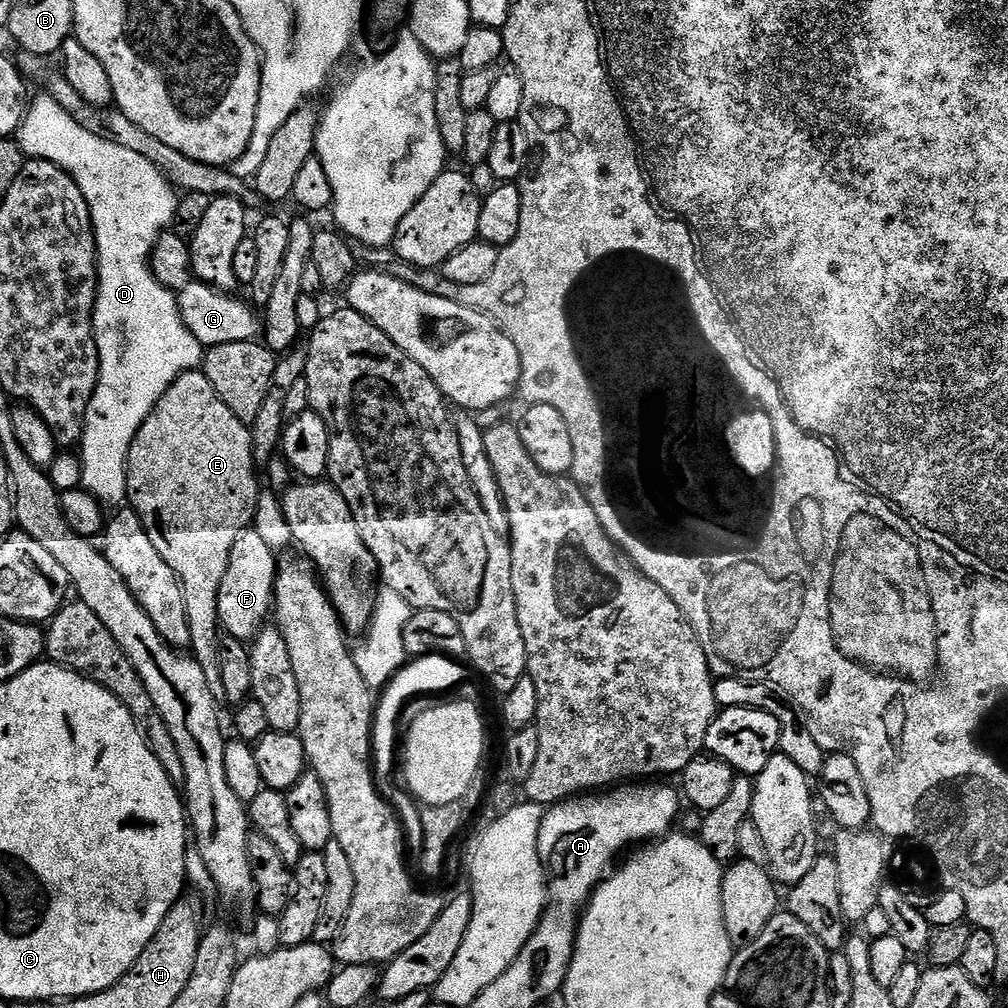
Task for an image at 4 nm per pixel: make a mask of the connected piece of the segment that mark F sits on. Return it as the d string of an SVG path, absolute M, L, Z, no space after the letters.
M255 527L242 530L230 550L230 566L226 566L226 578L218 590L218 618L220 627L227 635L245 642L255 640L263 628L264 620L273 615L276 591L278 556L271 544L256 532Z

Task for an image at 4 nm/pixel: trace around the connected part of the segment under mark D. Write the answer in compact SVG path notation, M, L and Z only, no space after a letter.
M47 94L31 101L24 113L24 120L14 133L14 139L25 157L45 160L58 166L82 190L92 215L92 227L96 230L96 254L100 282L96 290L96 309L92 325L98 346L100 373L98 386L90 398L90 406L84 415L84 433L80 439L78 459L81 466L82 488L95 496L101 505L120 506L128 499L128 455L130 446L154 406L170 390L170 386L182 374L197 371L203 365L204 345L190 334L186 322L182 322L180 301L177 293L158 282L152 273L152 252L165 230L173 227L176 218L178 192L158 166L136 151L126 150L108 136L91 133L78 126L70 116Z

